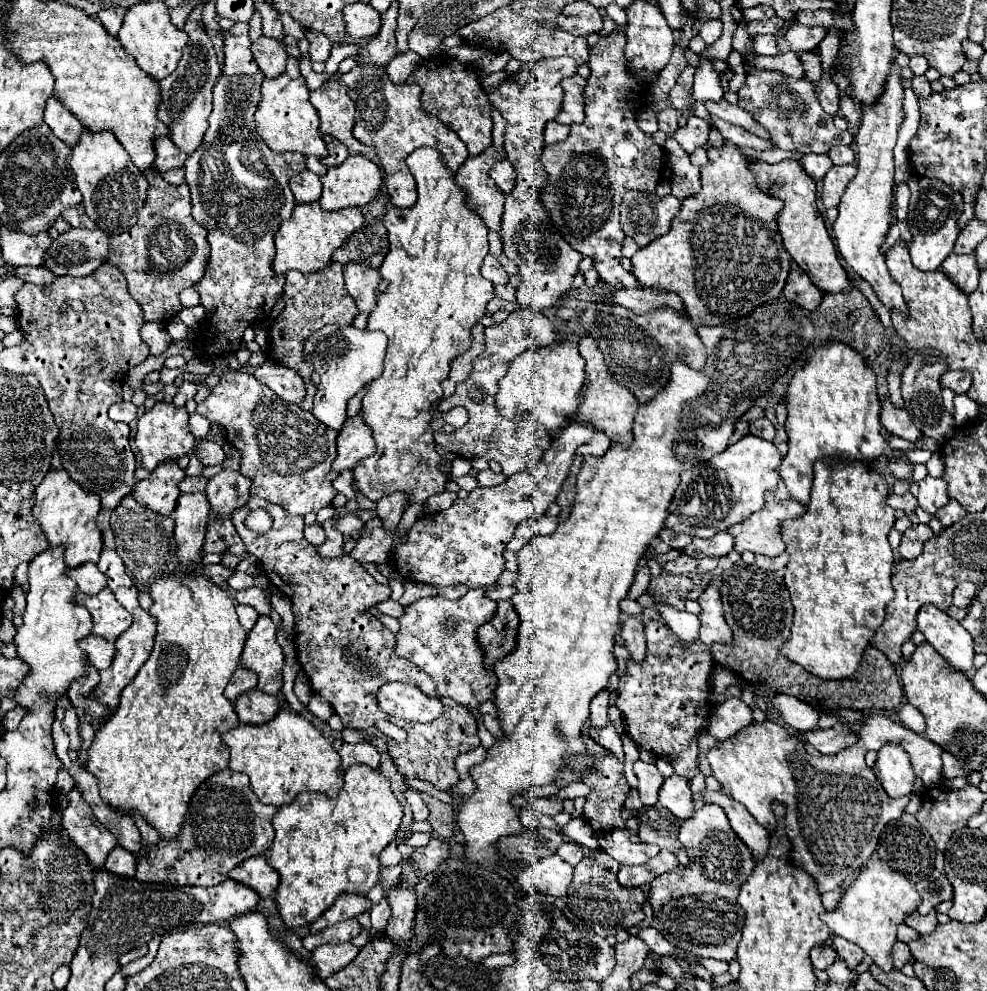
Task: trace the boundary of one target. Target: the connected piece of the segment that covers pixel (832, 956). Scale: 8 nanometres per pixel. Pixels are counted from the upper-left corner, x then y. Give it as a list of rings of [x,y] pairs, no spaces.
[[[828,944],[820,946],[820,948],[812,948],[812,952],[810,952],[810,960],[812,960],[814,968],[818,968],[818,970],[826,970],[826,966],[830,966],[836,958],[838,958],[836,950],[832,950]]]

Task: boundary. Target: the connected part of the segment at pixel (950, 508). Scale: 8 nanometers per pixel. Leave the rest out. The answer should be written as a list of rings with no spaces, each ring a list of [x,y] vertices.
[[[948,502],[944,508],[940,508],[936,514],[934,514],[940,522],[942,522],[942,526],[944,528],[948,528],[948,526],[952,526],[954,522],[958,522],[960,518],[964,518],[966,516],[966,510],[958,504],[958,502]]]

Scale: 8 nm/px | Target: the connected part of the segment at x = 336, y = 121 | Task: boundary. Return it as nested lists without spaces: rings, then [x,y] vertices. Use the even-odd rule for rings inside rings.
[[[338,80],[324,82],[318,90],[310,92],[310,102],[320,114],[320,130],[338,138],[350,152],[372,156],[374,148],[360,144],[352,136],[354,126],[354,100],[348,96],[348,88]]]

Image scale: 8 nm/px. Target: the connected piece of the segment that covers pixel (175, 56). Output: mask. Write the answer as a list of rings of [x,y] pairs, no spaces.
[[[142,2],[132,8],[128,8],[122,30],[118,34],[120,44],[124,50],[136,60],[136,64],[154,80],[162,80],[168,74],[172,74],[182,58],[182,48],[188,42],[188,34],[184,30],[178,30],[168,16],[168,8],[164,2]]]

